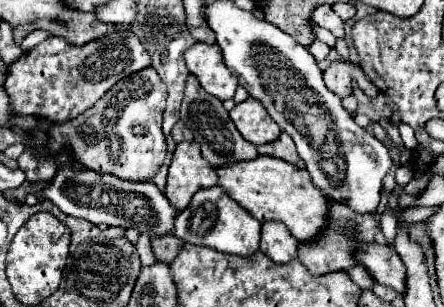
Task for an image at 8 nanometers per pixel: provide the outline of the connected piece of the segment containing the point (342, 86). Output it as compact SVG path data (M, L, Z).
M333 62L327 70L325 70L325 86L335 92L339 98L345 98L351 94L353 86L351 82L356 79L360 89L370 98L375 97L379 90L367 78L361 68L351 64L351 62Z

